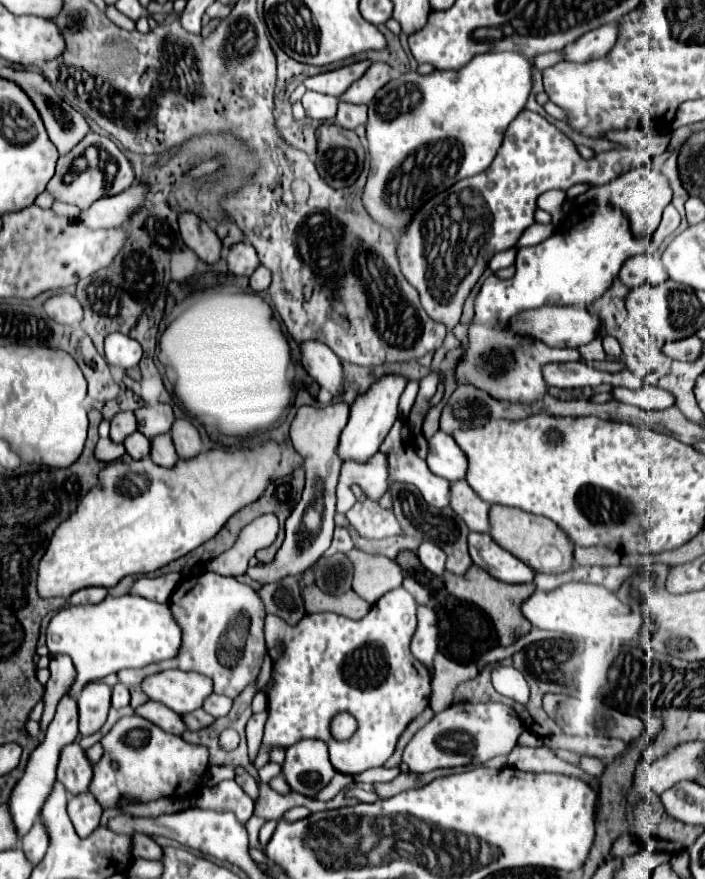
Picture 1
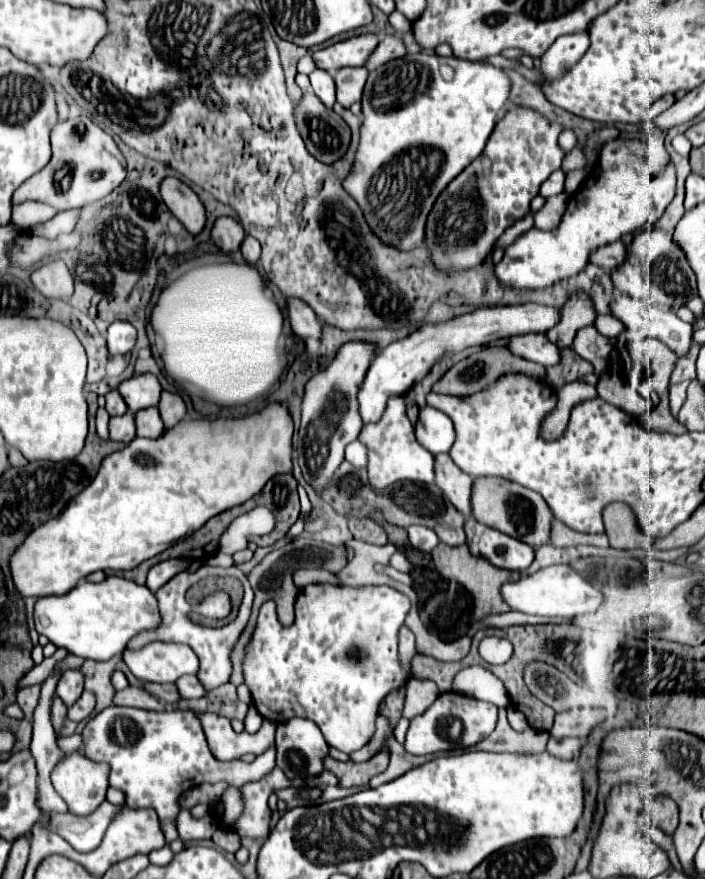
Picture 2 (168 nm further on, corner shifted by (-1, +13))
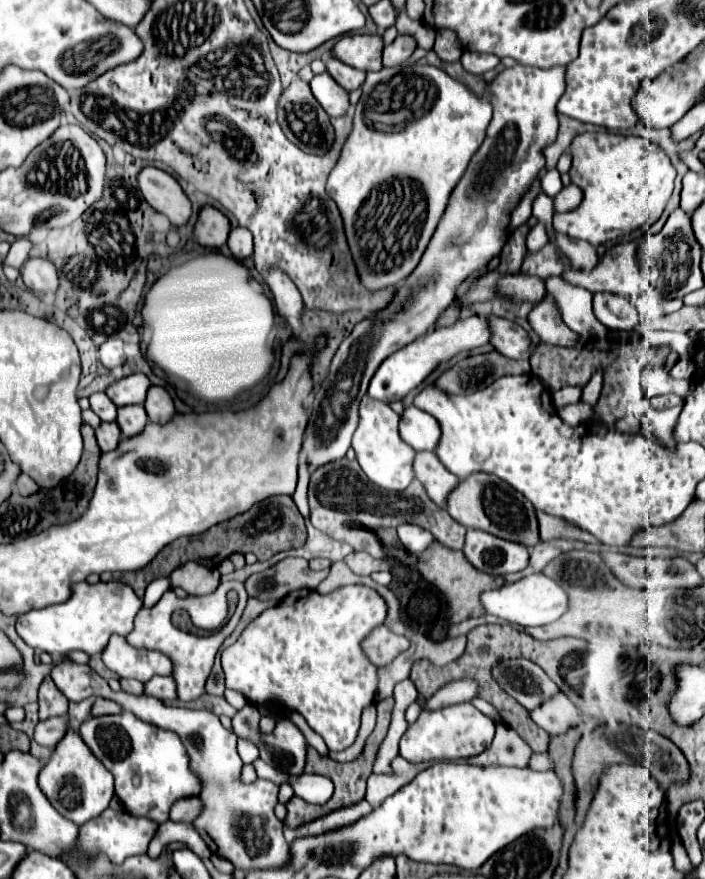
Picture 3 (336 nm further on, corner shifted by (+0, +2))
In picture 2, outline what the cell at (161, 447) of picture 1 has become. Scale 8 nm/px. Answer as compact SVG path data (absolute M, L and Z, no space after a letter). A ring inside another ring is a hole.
M141 410L141 414L135 414L137 422L137 436L141 438L161 438L165 434L165 424L161 422L159 410Z

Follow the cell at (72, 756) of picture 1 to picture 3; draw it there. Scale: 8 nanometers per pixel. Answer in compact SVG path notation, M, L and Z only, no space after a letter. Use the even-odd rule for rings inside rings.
M46 677L38 689L38 707L40 707L40 719L48 719L54 715L66 715L68 711L68 699L60 689L54 685L50 677Z

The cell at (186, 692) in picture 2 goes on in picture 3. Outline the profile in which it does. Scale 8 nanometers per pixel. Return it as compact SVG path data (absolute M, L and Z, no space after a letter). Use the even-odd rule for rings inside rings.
M152 677L150 681L144 683L144 693L146 695L152 695L152 697L158 697L160 701L166 701L166 699L176 699L176 685L172 681L172 677Z

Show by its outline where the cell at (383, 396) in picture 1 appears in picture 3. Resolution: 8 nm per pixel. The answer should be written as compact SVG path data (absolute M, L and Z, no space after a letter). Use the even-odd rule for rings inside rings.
M474 315L466 321L458 321L454 327L428 331L424 337L412 341L410 345L406 345L404 349L396 351L392 357L382 361L382 365L378 367L376 375L370 381L368 395L378 399L378 401L384 401L384 403L400 401L410 389L418 387L432 373L432 369L438 367L438 363L454 357L456 353L460 353L464 349L474 349L474 347L486 345L488 341L490 341L490 333L488 333L488 329L484 327L484 321L478 315Z

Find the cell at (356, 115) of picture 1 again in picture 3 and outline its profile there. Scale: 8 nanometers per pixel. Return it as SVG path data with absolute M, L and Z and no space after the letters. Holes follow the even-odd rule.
M328 57L328 59L326 59L326 69L328 69L328 73L330 73L344 89L348 89L348 91L354 91L356 87L360 87L360 85L364 83L364 77L366 77L364 71L358 71L358 69L342 63L342 61L336 59L336 57Z

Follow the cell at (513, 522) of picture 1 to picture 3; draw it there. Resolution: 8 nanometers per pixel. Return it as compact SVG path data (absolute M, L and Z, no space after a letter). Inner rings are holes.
M472 473L466 479L460 479L460 483L448 493L446 511L452 519L456 519L468 529L480 529L496 537L522 543L526 547L534 547L540 541L536 511L532 503L520 491L512 489L512 485L498 479L496 475Z

